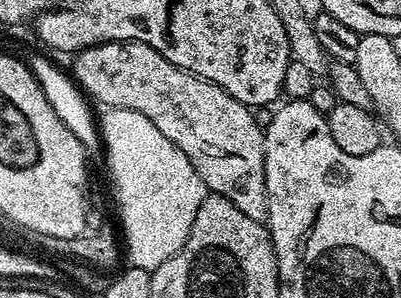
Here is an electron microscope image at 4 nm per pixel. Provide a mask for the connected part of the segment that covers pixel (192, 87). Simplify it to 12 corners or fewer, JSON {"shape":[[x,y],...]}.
{"shape":[[143,43],[77,52],[95,104],[144,113],[207,192],[266,222],[266,132]]}

